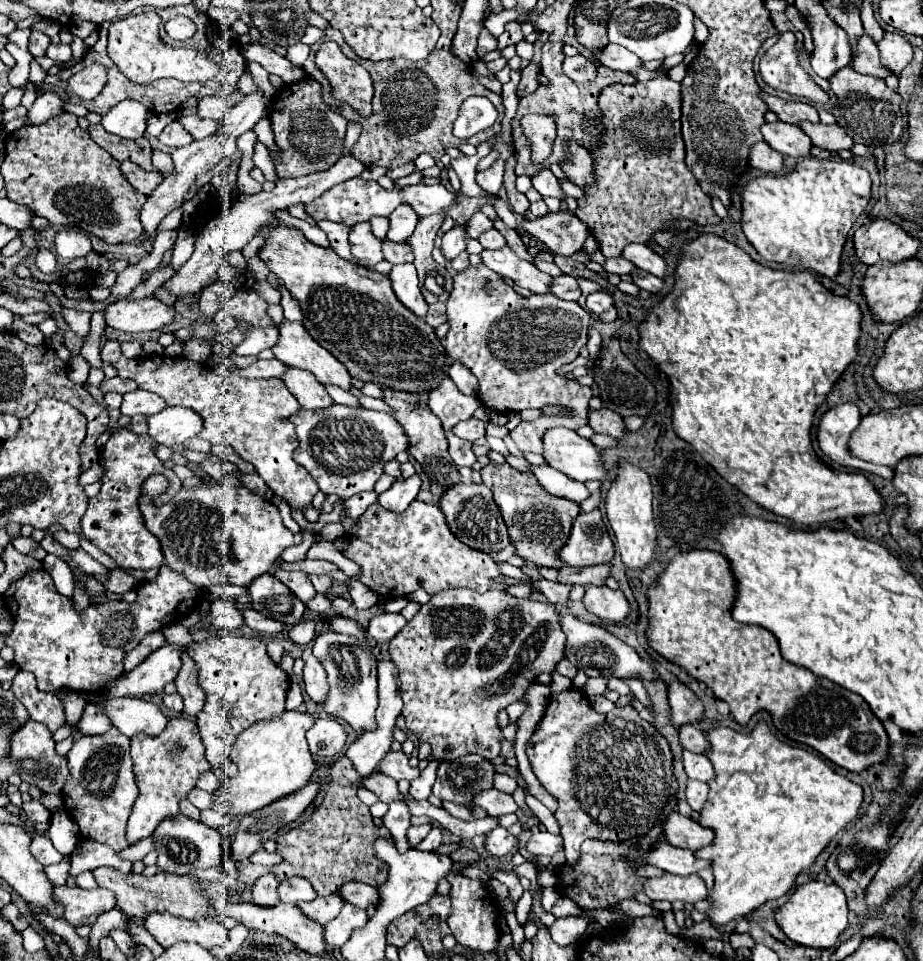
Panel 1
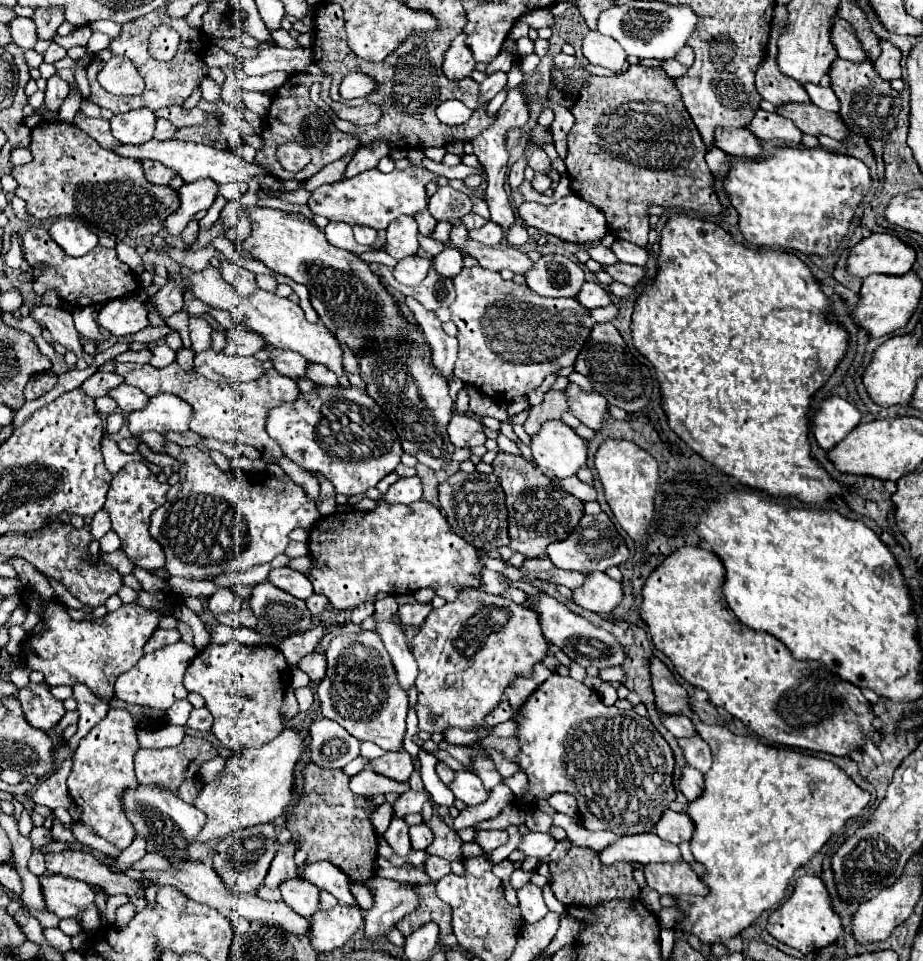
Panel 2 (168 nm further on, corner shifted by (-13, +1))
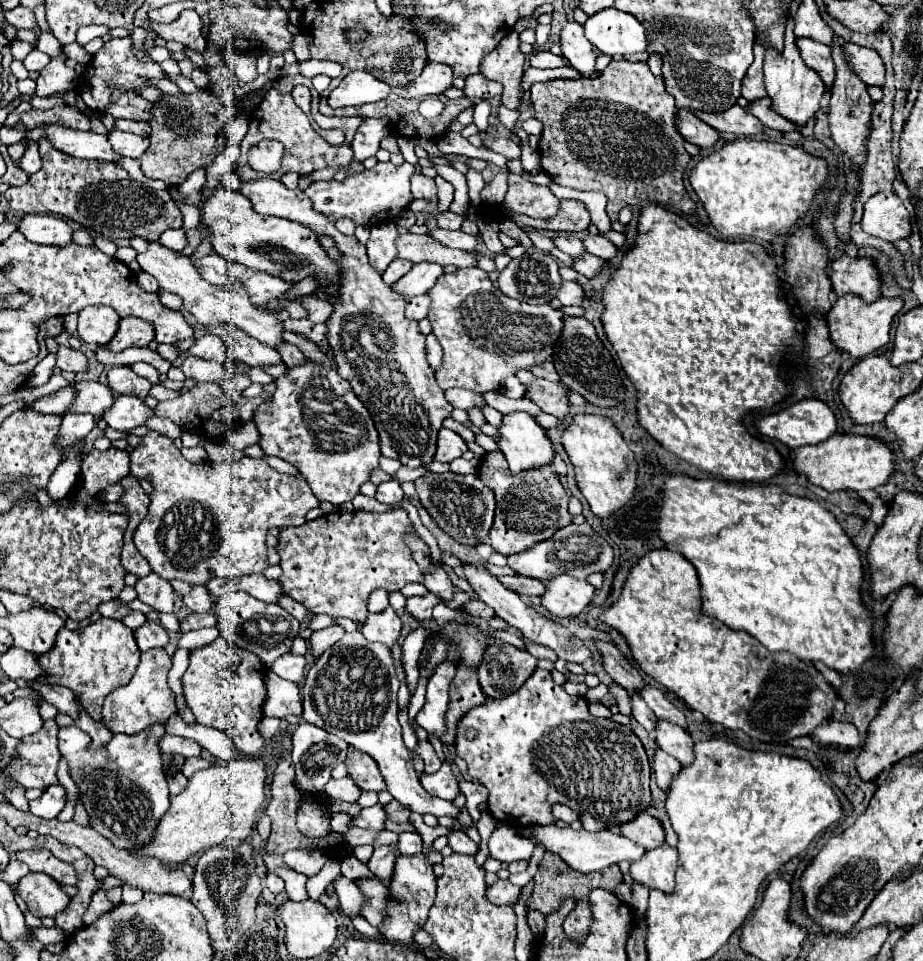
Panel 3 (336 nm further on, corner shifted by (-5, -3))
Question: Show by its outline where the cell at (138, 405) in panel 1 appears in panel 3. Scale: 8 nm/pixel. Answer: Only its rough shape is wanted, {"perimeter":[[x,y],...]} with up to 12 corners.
{"perimeter":[[92,380],[76,382],[70,412],[102,416],[112,390]]}

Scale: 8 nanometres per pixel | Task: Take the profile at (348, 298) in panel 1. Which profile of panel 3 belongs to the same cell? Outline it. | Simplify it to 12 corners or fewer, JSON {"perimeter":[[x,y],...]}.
{"perimeter":[[216,186],[200,200],[214,250],[334,298],[338,264],[310,228]]}

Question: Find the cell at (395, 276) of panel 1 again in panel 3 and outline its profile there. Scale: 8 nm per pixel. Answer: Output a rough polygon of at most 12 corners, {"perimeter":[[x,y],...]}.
{"perimeter":[[396,258],[382,280],[390,286],[410,272],[412,262]]}

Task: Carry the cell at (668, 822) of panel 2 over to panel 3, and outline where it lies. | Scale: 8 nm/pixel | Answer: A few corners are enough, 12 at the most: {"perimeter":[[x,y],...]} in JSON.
{"perimeter":[[646,812],[620,824],[620,834],[652,850],[664,842],[660,822]]}

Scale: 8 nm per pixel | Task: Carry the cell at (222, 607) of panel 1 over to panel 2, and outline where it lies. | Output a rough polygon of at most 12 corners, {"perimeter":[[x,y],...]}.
{"perimeter":[[220,588],[208,598],[212,614],[238,610],[238,598],[230,588]]}

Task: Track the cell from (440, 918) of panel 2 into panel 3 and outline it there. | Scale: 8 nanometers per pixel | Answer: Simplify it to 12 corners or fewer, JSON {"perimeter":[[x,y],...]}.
{"perimeter":[[376,878],[356,884],[366,896],[362,918],[380,926],[386,916],[388,884]]}

